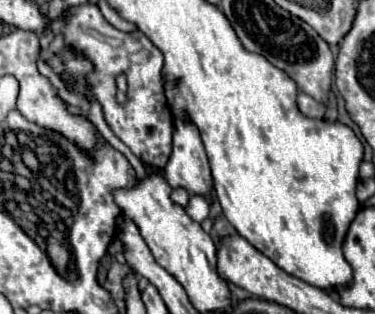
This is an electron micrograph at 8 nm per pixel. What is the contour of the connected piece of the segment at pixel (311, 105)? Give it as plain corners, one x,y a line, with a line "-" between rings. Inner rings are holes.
299,92
299,98
297,98
297,104
299,104
299,110
305,114
305,116
311,116
311,118
323,118
325,116
325,106
317,100
313,100
309,94
305,92

